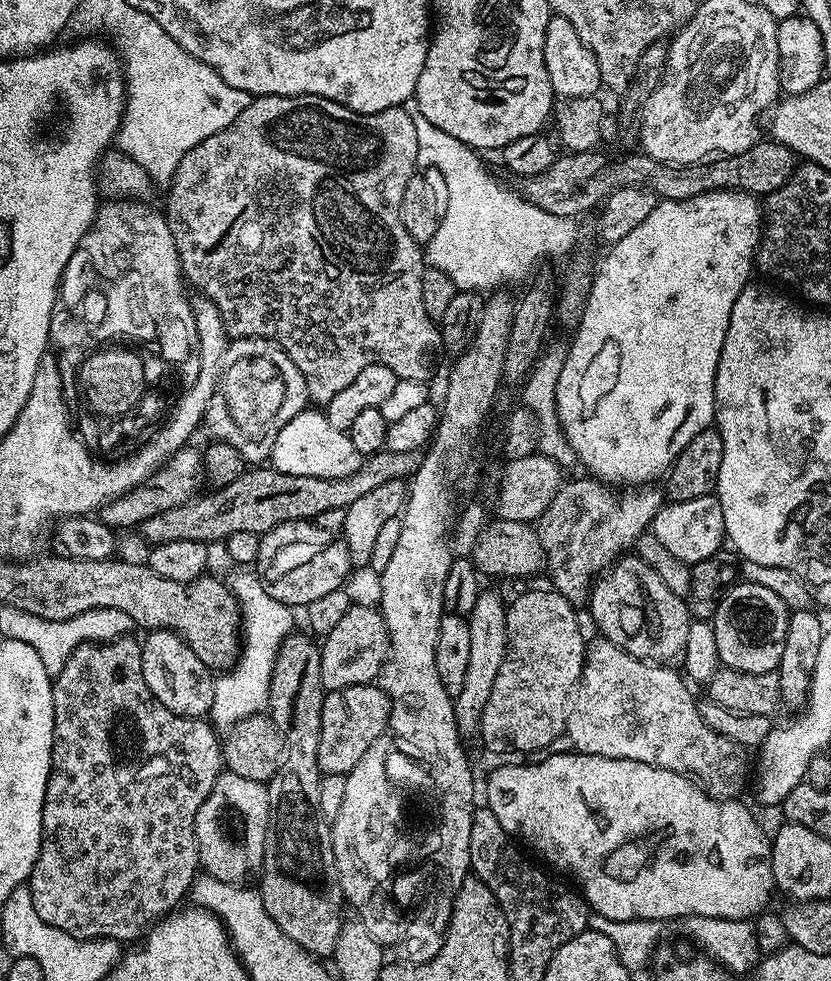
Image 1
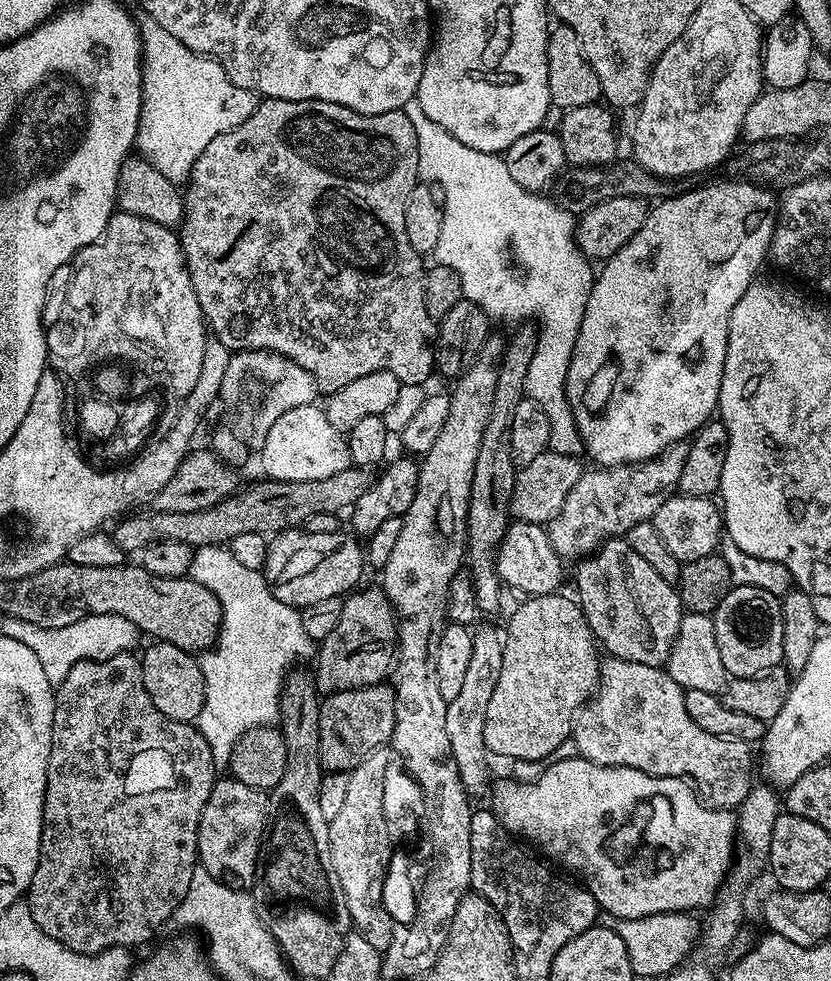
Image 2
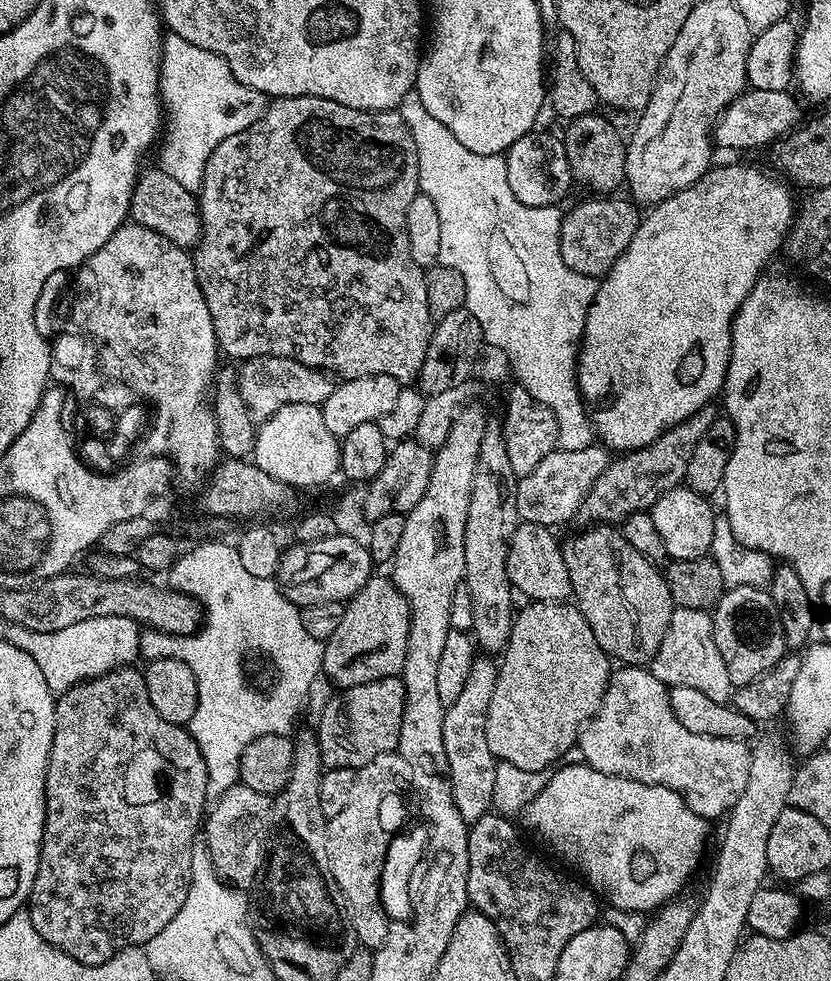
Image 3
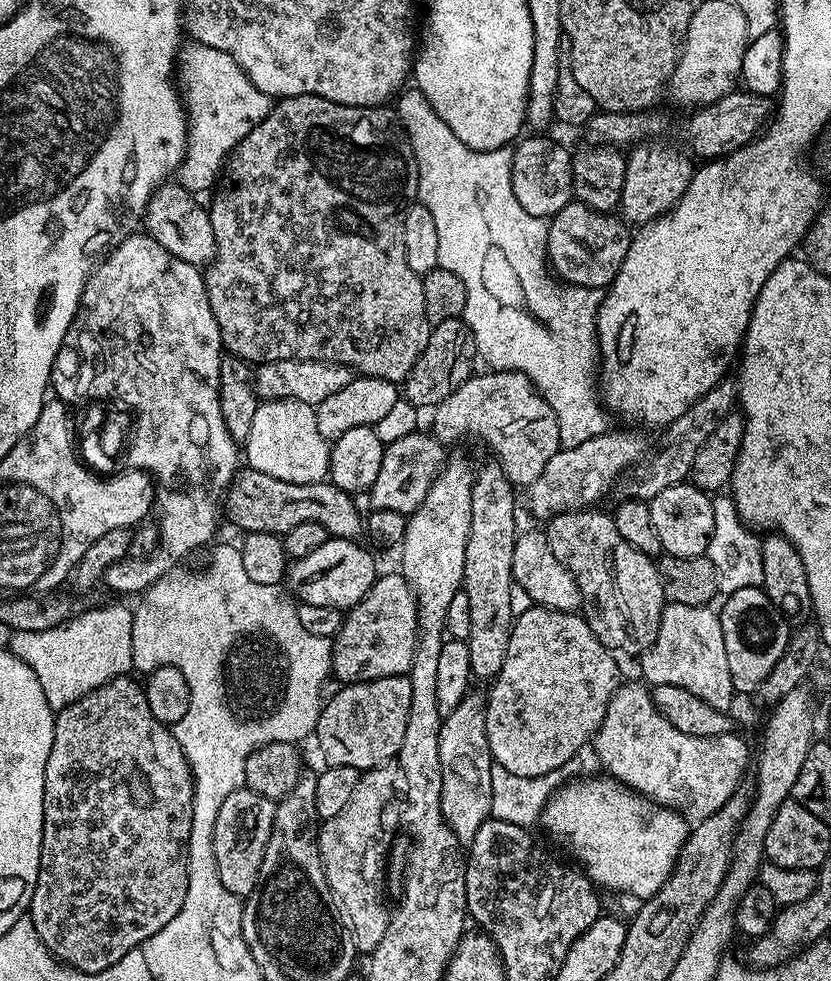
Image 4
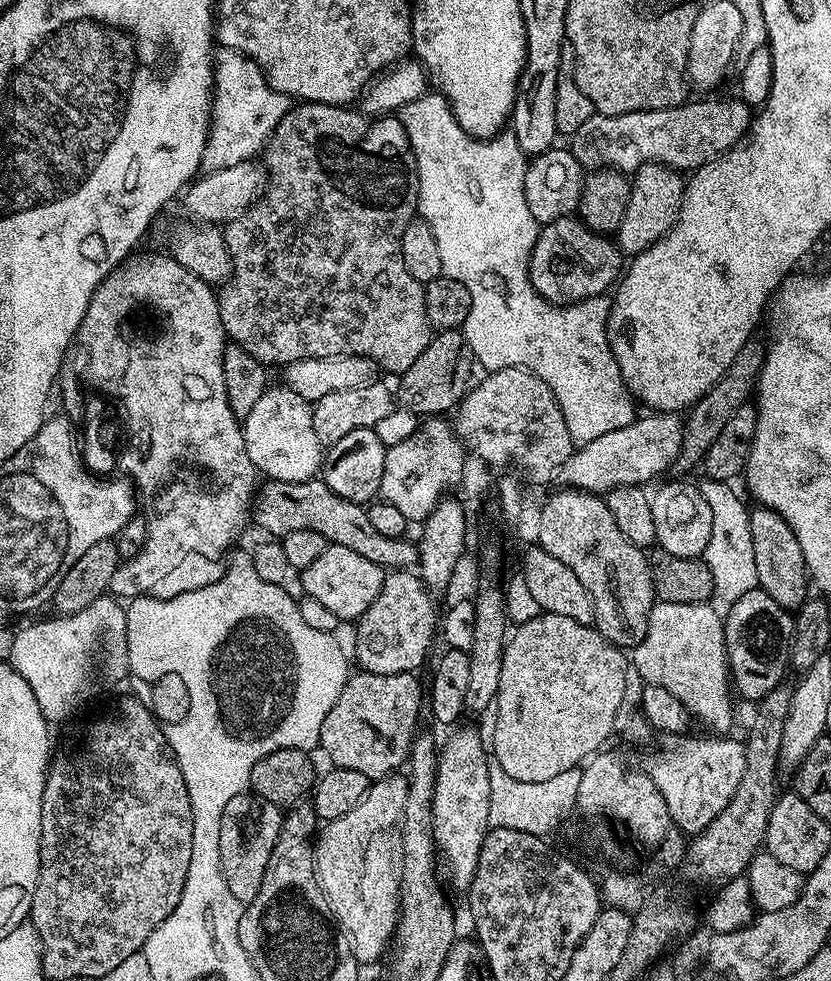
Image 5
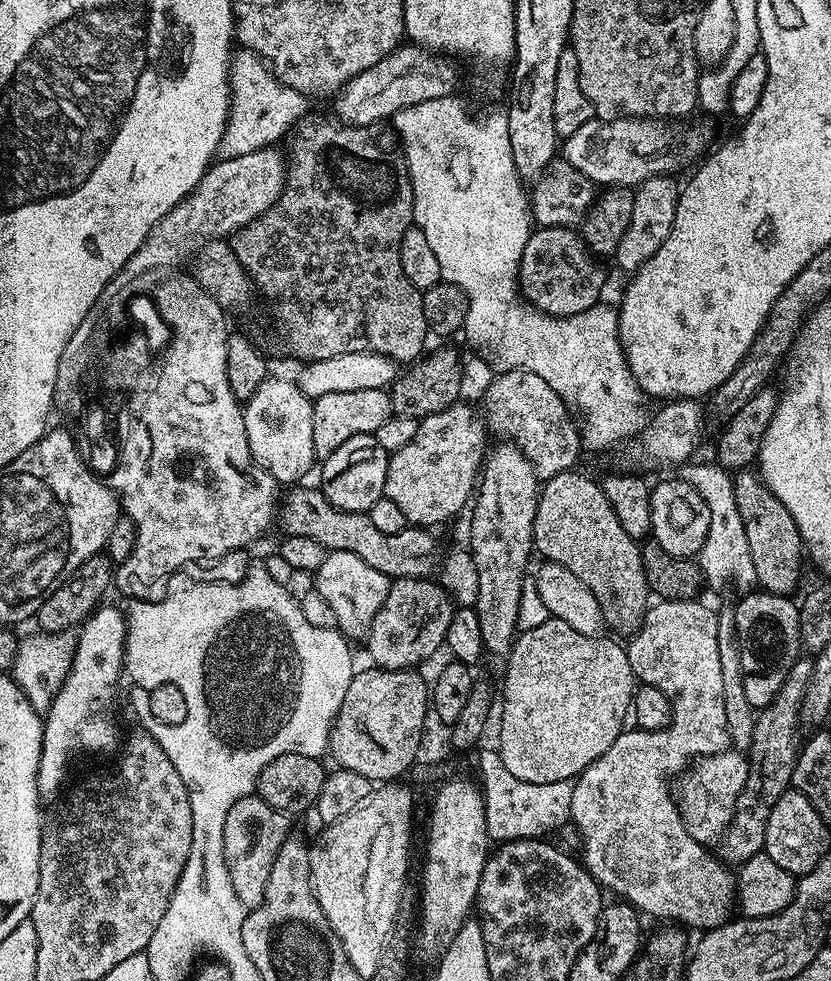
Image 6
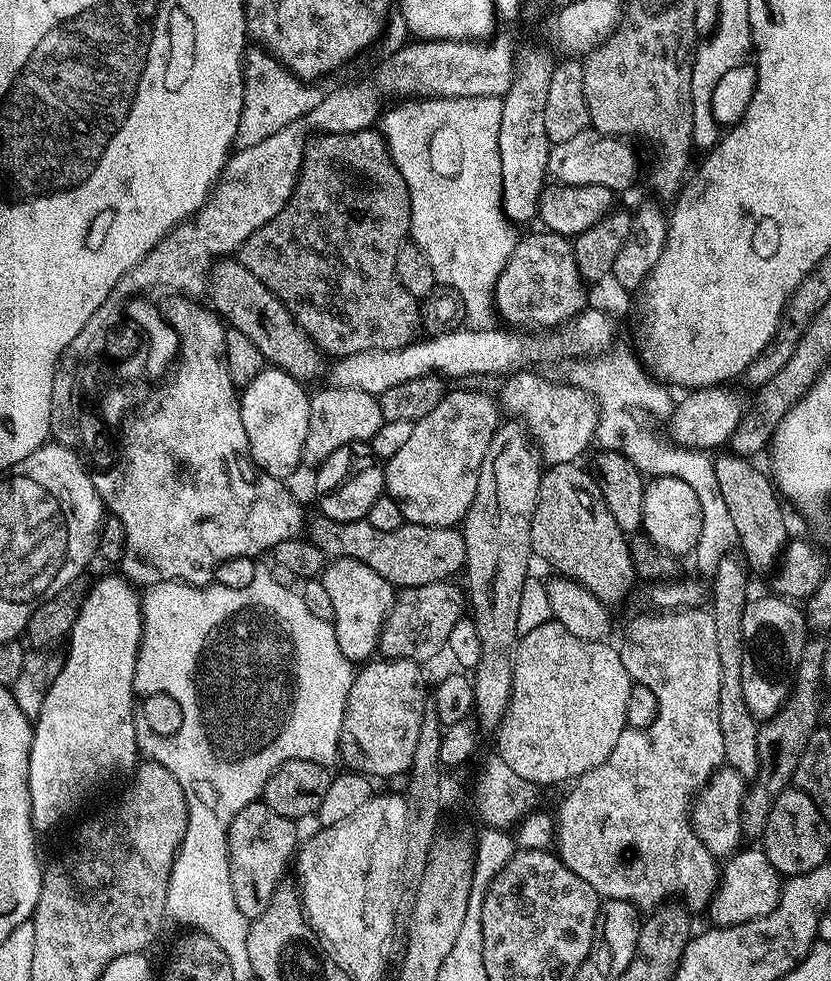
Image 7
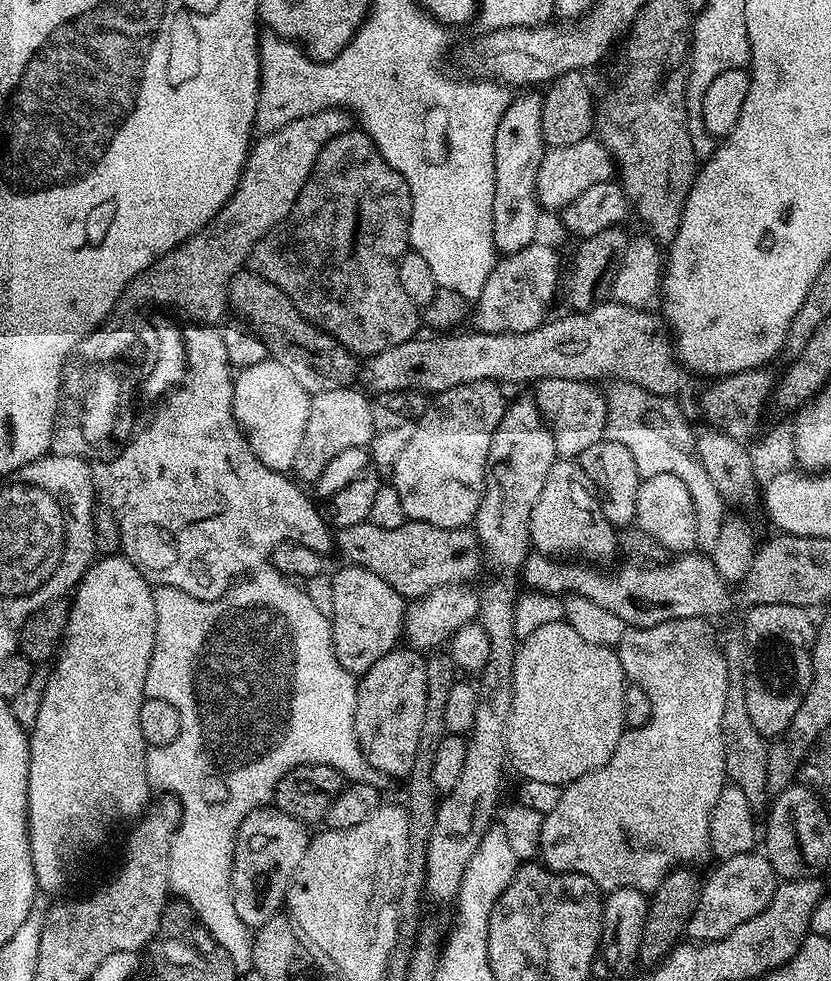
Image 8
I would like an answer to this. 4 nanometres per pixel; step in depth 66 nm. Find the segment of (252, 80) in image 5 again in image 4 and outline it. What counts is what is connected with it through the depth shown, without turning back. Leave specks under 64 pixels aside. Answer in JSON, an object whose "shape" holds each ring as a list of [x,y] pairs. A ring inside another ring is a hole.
{"shape":[[[195,42],[179,49],[178,84],[188,117],[188,148],[178,169],[178,182],[186,191],[201,194],[215,182],[219,172],[221,175],[238,142],[268,117],[274,100],[250,82],[230,54]]]}

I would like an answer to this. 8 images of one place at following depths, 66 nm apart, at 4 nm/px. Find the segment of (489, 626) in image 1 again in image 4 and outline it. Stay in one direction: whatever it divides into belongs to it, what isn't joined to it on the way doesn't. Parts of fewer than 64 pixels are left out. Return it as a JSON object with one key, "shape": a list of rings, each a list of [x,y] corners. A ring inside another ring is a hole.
{"shape":[[[469,691],[468,697],[440,721],[438,758],[442,766],[442,814],[461,845],[472,843],[478,826],[491,817],[492,751],[486,738],[488,698],[483,691]]]}

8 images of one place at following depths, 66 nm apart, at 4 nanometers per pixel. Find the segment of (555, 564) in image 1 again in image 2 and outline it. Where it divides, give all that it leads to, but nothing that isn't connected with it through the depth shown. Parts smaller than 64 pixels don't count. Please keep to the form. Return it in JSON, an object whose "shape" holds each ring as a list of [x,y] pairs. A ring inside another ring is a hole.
{"shape":[[[679,440],[662,454],[637,464],[610,464],[593,467],[593,472],[581,471],[578,482],[566,494],[566,502],[546,525],[550,546],[561,561],[576,562],[591,556],[604,541],[623,537],[630,526],[651,520],[658,506],[677,491],[688,446],[688,440]]]}

